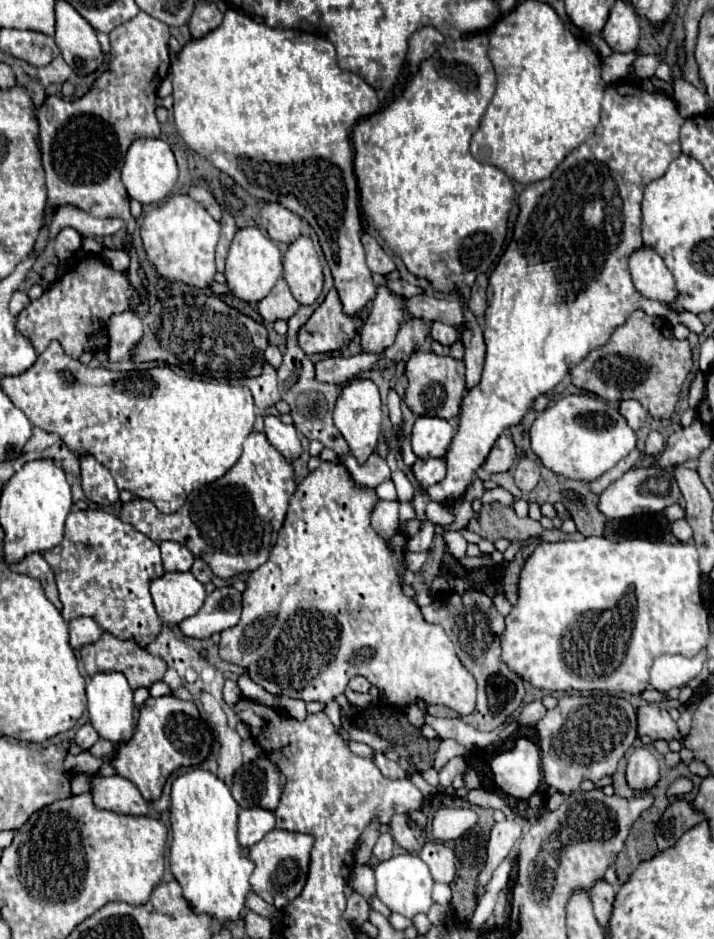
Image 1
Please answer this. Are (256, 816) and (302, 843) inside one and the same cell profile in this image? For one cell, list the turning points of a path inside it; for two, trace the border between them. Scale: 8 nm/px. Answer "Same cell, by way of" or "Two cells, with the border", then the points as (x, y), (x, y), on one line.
Two cells, with the border (250, 848), (253, 845), (255, 845), (255, 843), (261, 841), (261, 839), (263, 839), (263, 837), (265, 837), (267, 833), (274, 831), (276, 828)

